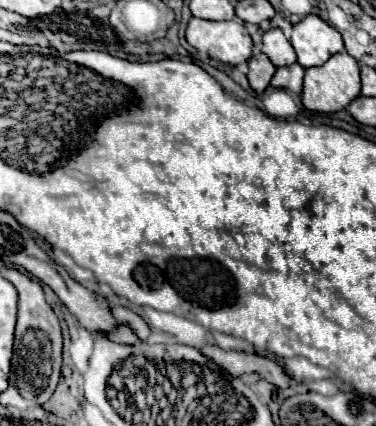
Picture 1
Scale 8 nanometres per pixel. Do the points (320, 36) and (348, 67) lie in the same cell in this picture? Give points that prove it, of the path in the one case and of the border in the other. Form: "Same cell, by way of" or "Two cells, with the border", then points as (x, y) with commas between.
Two cells, with the border (305, 69), (322, 66), (322, 64), (328, 62), (328, 60), (330, 60), (330, 58), (332, 58), (334, 54), (338, 54), (338, 52), (345, 51)

